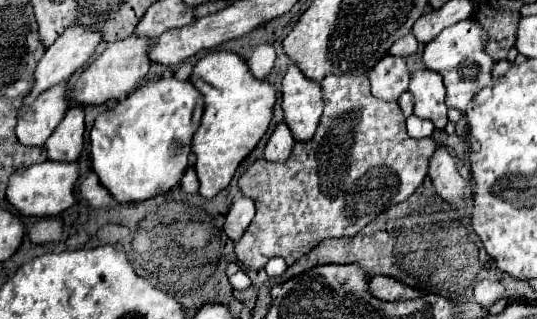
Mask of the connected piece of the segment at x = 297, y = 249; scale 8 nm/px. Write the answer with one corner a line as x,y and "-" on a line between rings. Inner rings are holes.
329,75
323,79
321,91
325,111
313,139
307,143
295,143
293,153
285,163
269,163
259,159
239,177
241,193
251,197
257,207
245,235
235,243
237,259
245,267
263,269
271,257
283,257
287,265
293,265
323,239
357,235
381,211
411,197
427,175
427,163
437,143
431,137
409,137
399,103
373,97
367,77

